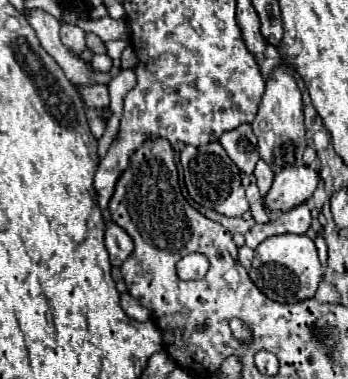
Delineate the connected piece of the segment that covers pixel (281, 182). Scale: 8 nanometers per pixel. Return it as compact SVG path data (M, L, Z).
M304 164L282 170L266 196L266 206L270 212L288 212L294 206L306 202L320 182L318 170L312 170Z

